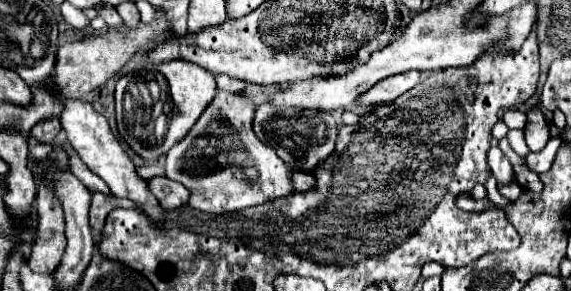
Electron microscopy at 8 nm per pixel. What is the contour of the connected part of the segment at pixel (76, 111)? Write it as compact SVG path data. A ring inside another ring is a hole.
M63 98L61 100L63 104L63 112L61 112L61 124L63 124L63 132L67 136L67 140L71 142L71 146L79 152L81 160L97 174L101 176L109 188L113 190L113 194L117 198L131 198L133 202L139 204L139 210L145 210L145 214L149 214L149 218L153 218L153 222L161 222L161 214L165 212L157 198L149 192L147 188L147 182L143 178L137 176L135 172L135 166L131 162L131 158L123 152L121 144L117 142L117 138L113 136L105 116L101 116L99 112L95 112L95 108L85 102L85 100L69 100L69 98Z

